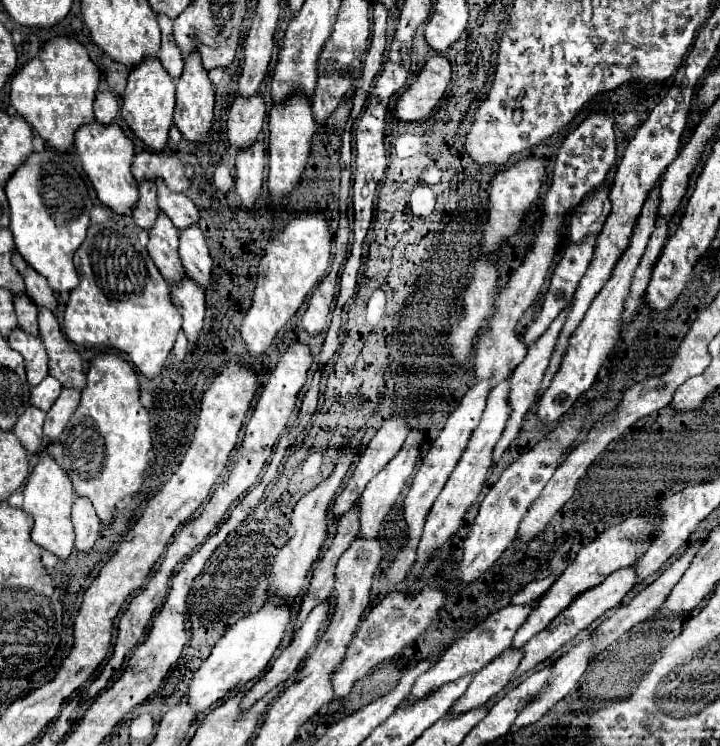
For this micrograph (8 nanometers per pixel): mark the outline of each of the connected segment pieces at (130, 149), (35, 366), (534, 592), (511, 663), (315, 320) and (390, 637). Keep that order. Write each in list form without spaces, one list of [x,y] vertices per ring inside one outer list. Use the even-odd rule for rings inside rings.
[[[93,122],[93,124],[77,130],[75,148],[77,148],[77,156],[83,162],[83,170],[85,170],[87,178],[91,180],[101,204],[111,208],[119,216],[131,216],[131,212],[133,212],[133,208],[137,208],[137,200],[139,200],[139,184],[131,174],[131,164],[133,164],[133,156],[135,156],[135,146],[133,146],[131,138],[127,138],[117,124],[101,126],[101,124]]]
[[[17,328],[9,336],[9,346],[25,358],[27,382],[31,386],[37,386],[47,376],[47,354],[45,354],[43,342],[39,338],[25,334],[21,328]]]
[[[549,576],[549,578],[543,578],[543,580],[535,580],[531,582],[529,586],[525,586],[519,594],[515,594],[511,598],[511,604],[531,604],[533,600],[541,598],[549,588],[551,584],[557,580],[557,576]]]
[[[507,650],[499,658],[495,658],[487,668],[483,668],[477,676],[473,676],[465,694],[457,698],[457,704],[451,706],[451,716],[457,718],[459,714],[483,706],[491,696],[499,694],[507,686],[511,674],[517,670],[519,660],[521,650]]]
[[[331,268],[327,278],[321,280],[321,284],[317,286],[317,290],[313,292],[313,296],[309,300],[309,308],[303,316],[303,326],[311,336],[317,336],[327,324],[329,308],[331,308],[331,302],[335,296],[335,286],[337,286],[337,270],[339,268]]]
[[[431,588],[431,590],[423,590],[415,596],[405,596],[401,592],[393,592],[387,598],[383,598],[377,606],[373,606],[369,616],[363,620],[361,628],[355,632],[355,636],[347,648],[345,660],[339,664],[339,668],[333,676],[333,700],[345,698],[351,692],[353,684],[357,680],[365,678],[365,674],[373,666],[377,666],[383,660],[393,658],[407,644],[411,644],[421,632],[425,632],[425,628],[437,618],[443,604],[445,604],[445,594],[439,588]]]

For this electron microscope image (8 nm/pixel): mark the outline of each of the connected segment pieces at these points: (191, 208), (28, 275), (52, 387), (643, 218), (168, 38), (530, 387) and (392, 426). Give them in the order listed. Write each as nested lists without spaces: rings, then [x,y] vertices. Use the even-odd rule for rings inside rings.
[[[157,180],[155,184],[157,184],[157,194],[159,194],[159,208],[171,218],[175,228],[185,230],[185,228],[197,226],[201,212],[187,198],[187,194],[171,192],[169,188],[165,188],[165,184],[161,184],[161,180]]]
[[[17,252],[13,256],[13,264],[27,284],[27,296],[31,298],[31,302],[37,304],[39,308],[49,308],[51,312],[55,312],[59,304],[57,304],[57,298],[55,298],[53,290],[49,288],[47,280],[37,270],[29,268],[29,264],[25,264],[25,260]]]
[[[47,376],[37,388],[31,390],[31,404],[35,408],[47,412],[53,406],[53,402],[57,400],[59,392],[61,392],[61,384],[53,376]]]
[[[659,186],[651,190],[649,200],[643,206],[643,212],[637,220],[633,238],[629,248],[625,250],[625,254],[621,256],[621,260],[617,262],[611,278],[607,280],[607,284],[603,286],[603,290],[597,294],[597,298],[593,300],[593,304],[589,306],[583,322],[579,324],[579,328],[575,330],[575,334],[569,338],[569,346],[567,346],[567,354],[561,362],[559,372],[555,374],[549,390],[543,394],[543,398],[539,400],[539,408],[537,408],[537,422],[541,426],[553,426],[555,422],[561,420],[563,414],[567,414],[575,402],[589,390],[589,386],[595,382],[597,372],[601,368],[601,364],[605,362],[607,354],[613,350],[615,342],[619,340],[619,326],[621,326],[621,312],[623,312],[623,304],[625,298],[629,296],[629,288],[631,288],[631,280],[633,280],[633,272],[639,266],[639,260],[645,252],[647,240],[655,228],[655,220],[657,220],[657,204],[659,204]]]
[[[157,16],[159,28],[161,28],[161,52],[159,52],[159,60],[163,64],[163,68],[167,70],[167,74],[177,80],[183,72],[183,56],[181,50],[177,48],[175,40],[173,40],[173,26],[171,20],[167,20],[167,16]]]
[[[565,308],[555,320],[553,320],[553,324],[551,324],[551,328],[527,350],[527,356],[525,356],[525,360],[517,366],[517,370],[513,372],[513,376],[511,376],[511,390],[509,390],[509,406],[511,406],[511,416],[509,416],[509,420],[507,420],[507,424],[505,424],[505,430],[503,430],[503,436],[501,436],[501,440],[497,442],[497,446],[495,446],[495,454],[493,454],[493,466],[501,460],[501,456],[503,456],[503,452],[509,448],[509,444],[517,438],[517,434],[519,434],[519,428],[521,428],[521,422],[523,422],[523,418],[525,418],[525,414],[527,414],[527,410],[529,410],[529,406],[533,404],[533,400],[535,400],[535,394],[537,394],[537,388],[541,386],[541,380],[543,380],[543,374],[545,374],[545,370],[547,370],[547,364],[549,364],[549,360],[551,360],[551,354],[553,354],[553,350],[555,350],[555,344],[557,344],[557,336],[559,336],[559,332],[561,332],[561,326],[563,326],[563,322],[565,322],[565,318],[567,318],[567,314],[569,314],[569,308]]]
[[[393,416],[387,420],[379,432],[371,438],[369,446],[365,448],[363,456],[359,458],[353,476],[349,478],[347,486],[341,490],[341,494],[333,502],[333,518],[339,520],[341,514],[345,514],[361,496],[369,480],[385,468],[385,464],[401,450],[401,444],[405,442],[405,436],[409,434],[409,428],[403,420],[403,416]]]

